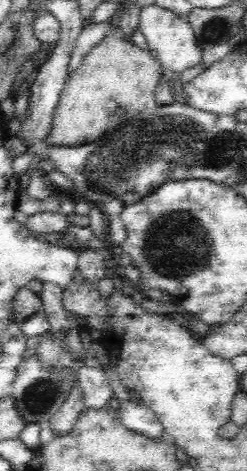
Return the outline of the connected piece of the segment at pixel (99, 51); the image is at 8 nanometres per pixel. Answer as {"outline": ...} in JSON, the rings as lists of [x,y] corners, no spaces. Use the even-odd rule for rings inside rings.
{"outline":[[[113,32],[101,40],[82,63],[68,76],[61,98],[52,116],[52,125],[44,142],[48,146],[81,147],[83,144],[95,142],[105,132],[112,131],[121,123],[149,110],[154,103],[155,90],[159,86],[162,69],[160,62],[150,53],[119,34]]]}

